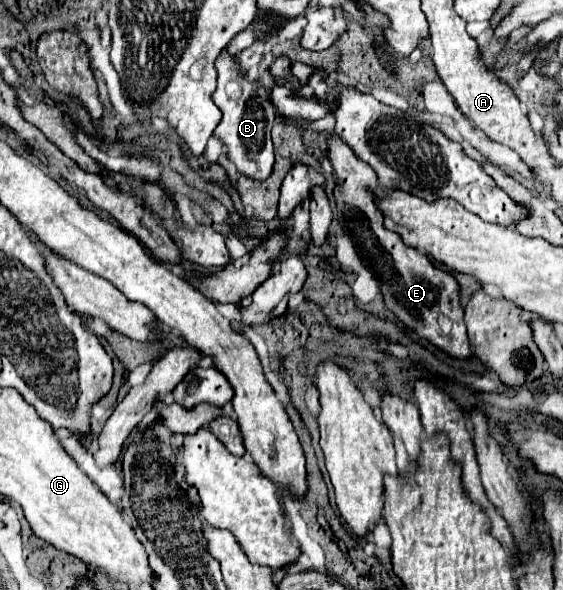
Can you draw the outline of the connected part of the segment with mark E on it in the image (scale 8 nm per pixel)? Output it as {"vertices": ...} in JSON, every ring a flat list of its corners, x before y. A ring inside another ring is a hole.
{"vertices":[[339,136,327,138,327,160,333,166,335,176,339,178,339,184,333,190,337,222,351,238,357,256,361,258,365,268,369,268,377,278,387,308,405,328,413,330,419,338,429,340,445,354,459,360,471,358,473,352,469,348,463,324,463,308,459,304,459,282,455,280,455,276,433,266,433,262,425,254,417,252,411,246,405,246,399,234,383,226,383,214,373,204,373,198,369,194,369,190,377,192,377,176,373,174,371,166,361,162],[439,316,447,316,451,320,453,330,449,334,441,332,437,324]]}

